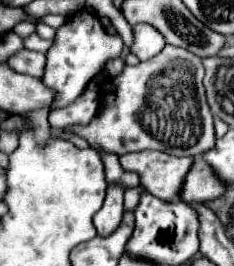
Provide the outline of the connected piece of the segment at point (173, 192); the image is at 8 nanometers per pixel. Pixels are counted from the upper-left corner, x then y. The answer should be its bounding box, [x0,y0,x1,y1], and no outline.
[119,151,193,201]

